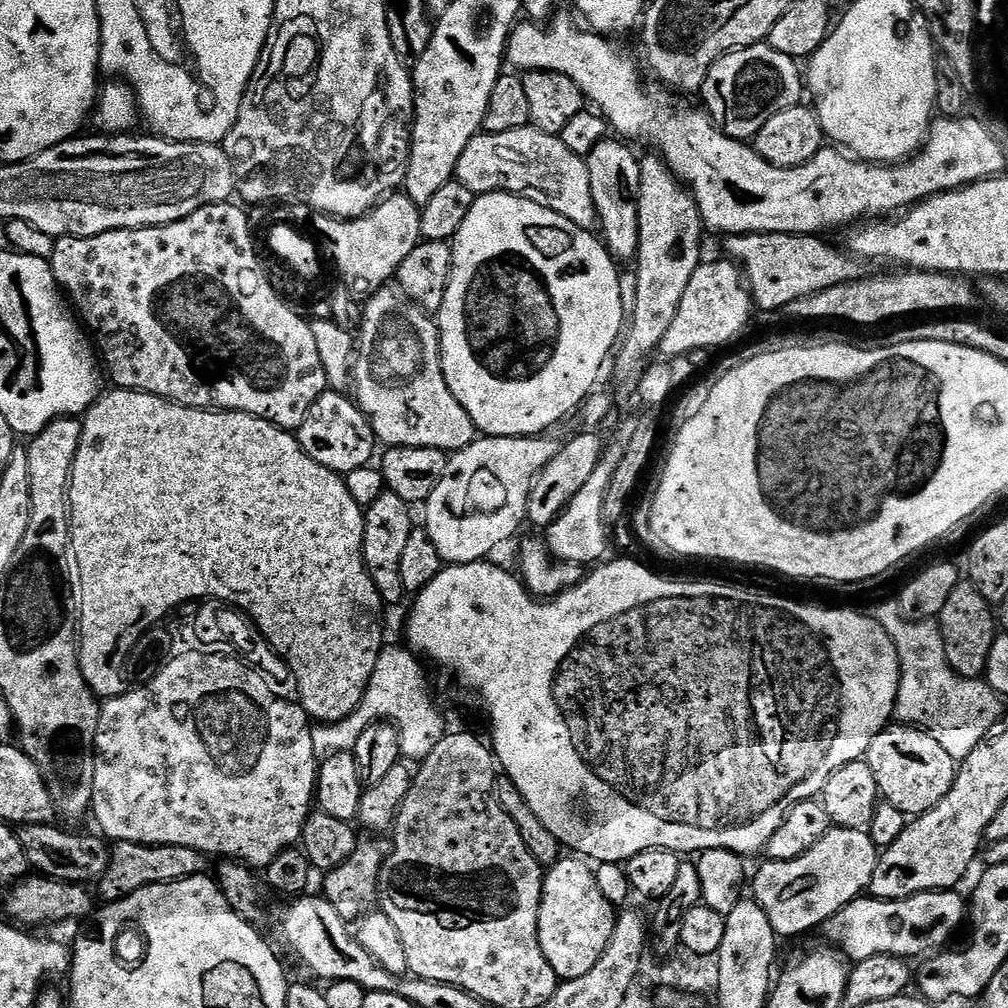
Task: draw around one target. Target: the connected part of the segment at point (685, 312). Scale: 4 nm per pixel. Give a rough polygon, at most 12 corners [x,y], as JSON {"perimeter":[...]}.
{"perimeter":[[702,262],[659,355],[716,350],[754,301],[737,265]]}

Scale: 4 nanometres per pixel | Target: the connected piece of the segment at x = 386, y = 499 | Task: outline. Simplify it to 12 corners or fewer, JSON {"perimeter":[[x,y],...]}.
{"perimeter":[[385,490],[364,514],[366,570],[385,605],[406,596],[413,509]]}

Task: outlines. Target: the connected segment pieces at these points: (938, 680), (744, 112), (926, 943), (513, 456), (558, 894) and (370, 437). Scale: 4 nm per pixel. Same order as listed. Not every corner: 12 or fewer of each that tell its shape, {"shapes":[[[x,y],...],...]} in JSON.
{"shapes":[[[895,599],[874,618],[894,642],[895,721],[964,760],[1003,719],[985,679],[949,666],[936,620]],[[766,42],[715,60],[703,107],[730,138],[751,141],[806,84]],[[959,891],[865,894],[823,925],[849,961],[927,958],[966,920]],[[552,434],[451,453],[423,505],[449,565],[491,557],[525,523]],[[583,859],[545,871],[538,938],[561,981],[594,970],[618,915]],[[323,392],[294,435],[341,474],[371,465],[378,441],[355,399]]]}

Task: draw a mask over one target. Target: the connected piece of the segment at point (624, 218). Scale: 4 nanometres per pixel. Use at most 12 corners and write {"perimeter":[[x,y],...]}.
{"perimeter":[[620,138],[587,156],[602,243],[635,261],[640,162]]}

